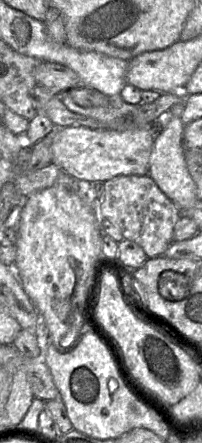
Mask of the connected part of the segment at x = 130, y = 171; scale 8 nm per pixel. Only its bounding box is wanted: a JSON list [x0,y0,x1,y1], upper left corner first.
[52,127,155,183]

